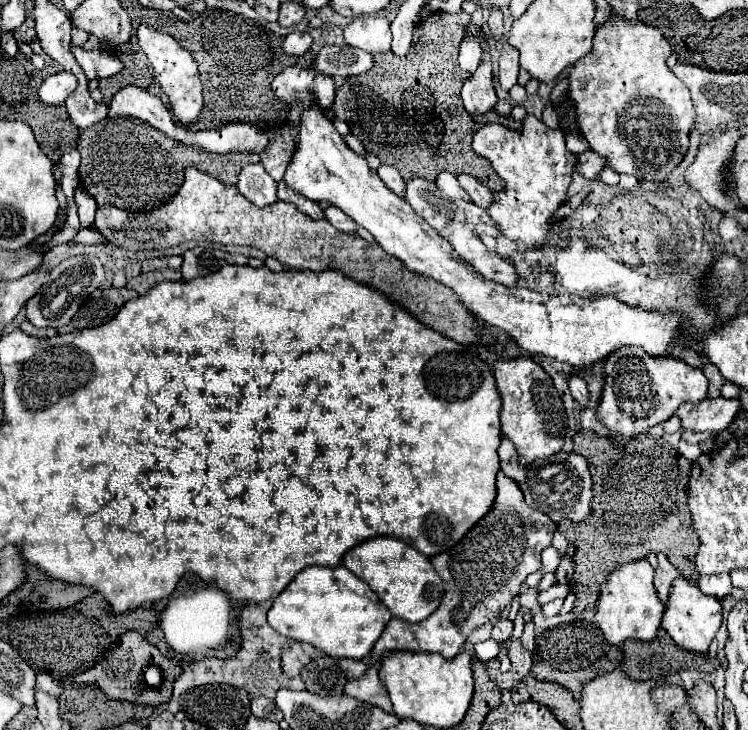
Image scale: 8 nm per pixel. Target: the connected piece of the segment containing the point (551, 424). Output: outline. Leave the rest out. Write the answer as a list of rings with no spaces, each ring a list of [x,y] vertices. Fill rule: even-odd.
[[[530,357],[496,361],[494,377],[502,397],[502,433],[518,449],[520,465],[530,465],[536,459],[546,459],[552,453],[558,453],[566,437],[566,415],[562,399],[554,389],[552,379],[542,371],[542,367],[534,363]]]

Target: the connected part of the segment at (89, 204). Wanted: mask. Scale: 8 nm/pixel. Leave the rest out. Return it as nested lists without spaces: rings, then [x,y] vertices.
[[[78,187],[74,193],[76,205],[78,205],[78,215],[80,215],[80,223],[82,227],[92,227],[94,225],[94,213],[96,213],[96,201],[82,189]]]

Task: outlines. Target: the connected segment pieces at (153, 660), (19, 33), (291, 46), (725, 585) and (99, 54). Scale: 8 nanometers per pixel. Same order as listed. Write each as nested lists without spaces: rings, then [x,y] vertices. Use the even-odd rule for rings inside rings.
[[[122,635],[120,641],[116,641],[116,655],[110,655],[106,659],[108,667],[100,675],[100,685],[102,693],[112,693],[118,701],[130,701],[130,703],[140,703],[140,705],[160,705],[168,703],[172,695],[172,685],[176,677],[182,673],[180,665],[172,663],[168,657],[164,657],[156,647],[152,647],[142,635]],[[148,665],[156,665],[162,671],[162,683],[160,687],[148,687],[144,681],[144,671]]]
[[[26,15],[26,19],[23,24],[11,31],[11,34],[15,37],[18,44],[22,41],[30,42],[36,37],[35,24],[33,18],[30,15]]]
[[[292,31],[286,39],[284,39],[284,51],[292,53],[292,55],[302,55],[310,49],[312,45],[312,37],[310,33],[300,33],[300,31]]]
[[[720,573],[720,575],[710,575],[710,577],[698,577],[698,589],[704,593],[704,595],[714,595],[714,597],[724,597],[730,593],[732,589],[732,583],[730,583],[730,577],[728,573]]]
[[[72,46],[71,51],[88,79],[112,77],[122,71],[122,63],[116,57],[112,57],[108,51],[84,51],[77,46]]]

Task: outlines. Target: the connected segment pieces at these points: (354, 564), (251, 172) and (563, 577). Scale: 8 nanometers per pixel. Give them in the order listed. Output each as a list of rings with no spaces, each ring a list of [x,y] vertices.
[[[374,537],[364,541],[362,545],[356,545],[346,553],[344,567],[366,581],[394,617],[410,623],[420,623],[430,617],[444,595],[442,581],[434,571],[430,559],[394,537]]]
[[[262,163],[246,165],[238,175],[240,193],[256,207],[268,207],[278,201],[278,183],[266,173]]]
[[[564,553],[562,563],[560,563],[560,567],[556,569],[558,583],[570,583],[572,573],[574,573],[574,559],[572,559],[572,555],[570,555],[570,553]]]

